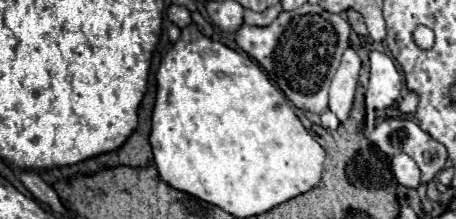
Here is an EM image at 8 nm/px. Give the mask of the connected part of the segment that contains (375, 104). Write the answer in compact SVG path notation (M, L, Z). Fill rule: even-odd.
M370 52L370 84L366 90L368 116L390 108L402 90L402 78L394 66L394 60L384 52Z

